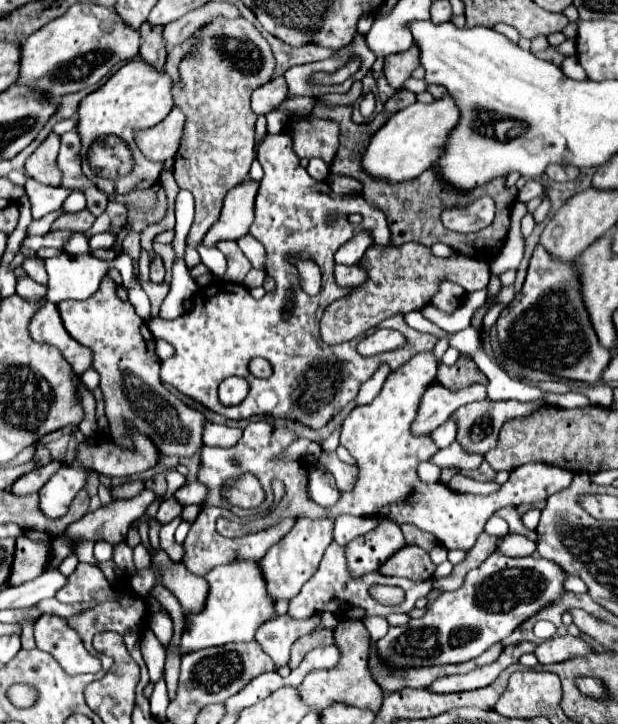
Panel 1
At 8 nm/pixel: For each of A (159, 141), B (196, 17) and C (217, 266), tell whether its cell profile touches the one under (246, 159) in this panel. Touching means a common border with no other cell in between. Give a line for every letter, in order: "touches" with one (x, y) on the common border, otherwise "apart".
A: touches (184, 127)
B: touches (213, 18)
C: touches (198, 252)

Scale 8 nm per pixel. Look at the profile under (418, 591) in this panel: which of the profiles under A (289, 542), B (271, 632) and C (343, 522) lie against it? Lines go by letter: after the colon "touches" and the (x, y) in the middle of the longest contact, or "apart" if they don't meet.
A: touches (313, 572)
B: touches (300, 619)
C: touches (339, 543)

